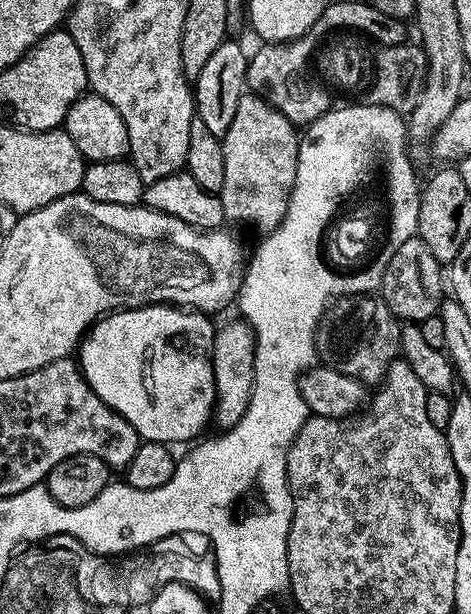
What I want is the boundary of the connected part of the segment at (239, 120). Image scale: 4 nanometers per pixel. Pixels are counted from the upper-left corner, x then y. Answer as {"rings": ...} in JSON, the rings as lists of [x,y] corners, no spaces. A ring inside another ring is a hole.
{"rings":[[[242,95],[235,119],[231,119],[231,127],[220,142],[225,174],[219,196],[226,222],[254,225],[261,235],[272,233],[289,210],[289,197],[297,180],[298,130],[265,98]]]}

